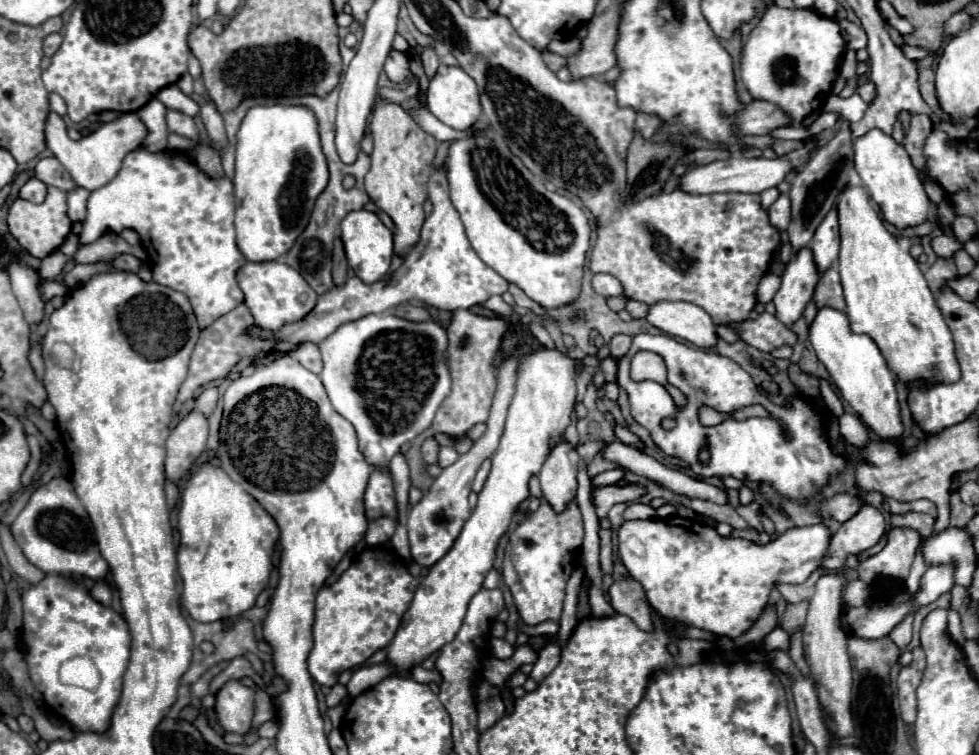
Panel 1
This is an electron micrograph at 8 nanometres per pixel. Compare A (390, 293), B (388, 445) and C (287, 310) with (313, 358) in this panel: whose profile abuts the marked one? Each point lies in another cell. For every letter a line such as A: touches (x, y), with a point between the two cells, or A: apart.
A: touches (307, 341)
B: touches (321, 359)
C: apart

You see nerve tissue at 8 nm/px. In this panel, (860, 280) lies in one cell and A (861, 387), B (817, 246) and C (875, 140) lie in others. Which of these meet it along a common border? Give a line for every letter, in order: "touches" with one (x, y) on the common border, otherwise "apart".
A: touches (873, 342)
B: touches (839, 234)
C: touches (867, 192)

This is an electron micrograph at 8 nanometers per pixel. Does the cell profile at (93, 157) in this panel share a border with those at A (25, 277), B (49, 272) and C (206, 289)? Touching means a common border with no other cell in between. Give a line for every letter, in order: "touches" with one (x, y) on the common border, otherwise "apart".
A: apart
B: apart
C: touches (117, 171)

